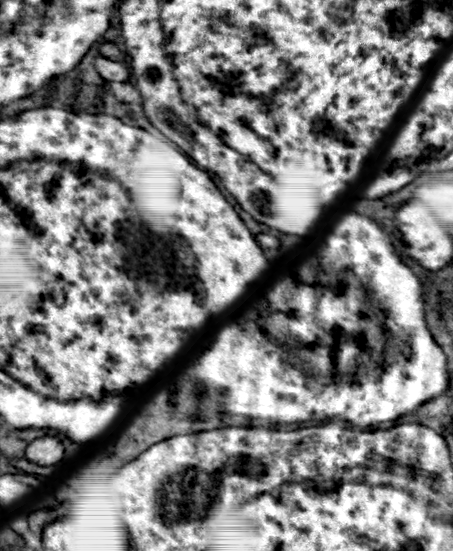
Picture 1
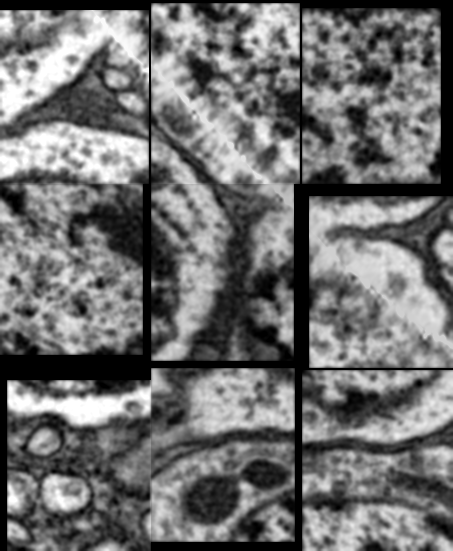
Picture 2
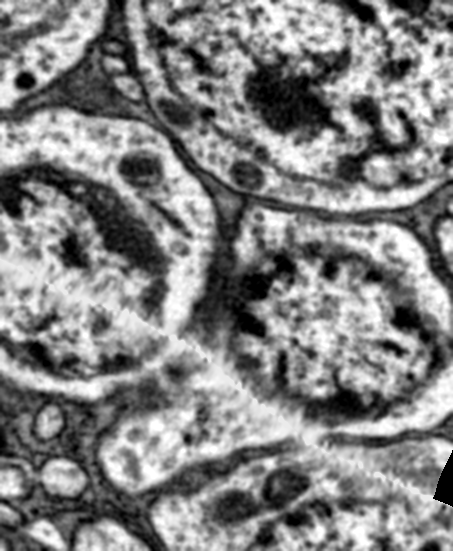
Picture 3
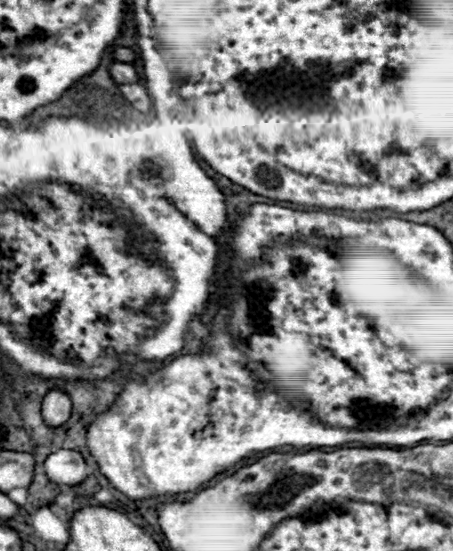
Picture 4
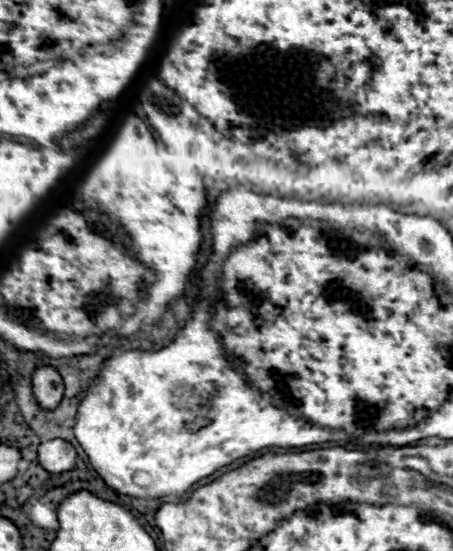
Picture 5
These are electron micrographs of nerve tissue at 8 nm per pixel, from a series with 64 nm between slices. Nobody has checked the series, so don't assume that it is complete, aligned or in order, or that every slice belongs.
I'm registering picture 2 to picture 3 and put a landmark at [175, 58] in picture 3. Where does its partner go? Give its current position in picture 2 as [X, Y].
[173, 63]

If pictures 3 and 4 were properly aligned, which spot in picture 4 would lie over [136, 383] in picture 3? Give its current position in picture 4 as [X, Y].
[135, 378]

